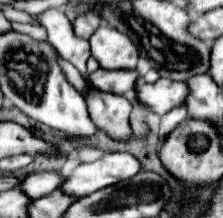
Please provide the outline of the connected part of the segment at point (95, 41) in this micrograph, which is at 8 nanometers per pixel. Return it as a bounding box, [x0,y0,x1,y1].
[89,26,139,70]

